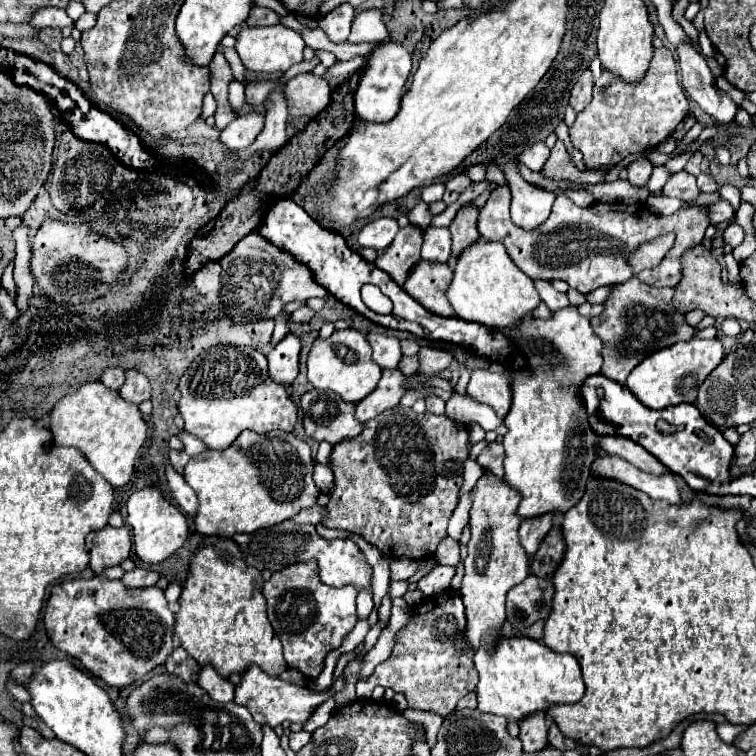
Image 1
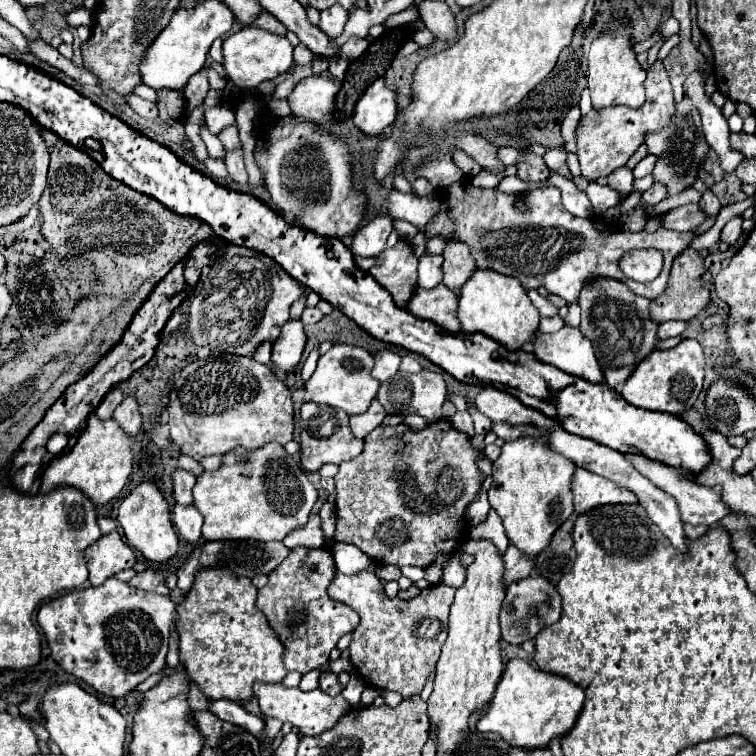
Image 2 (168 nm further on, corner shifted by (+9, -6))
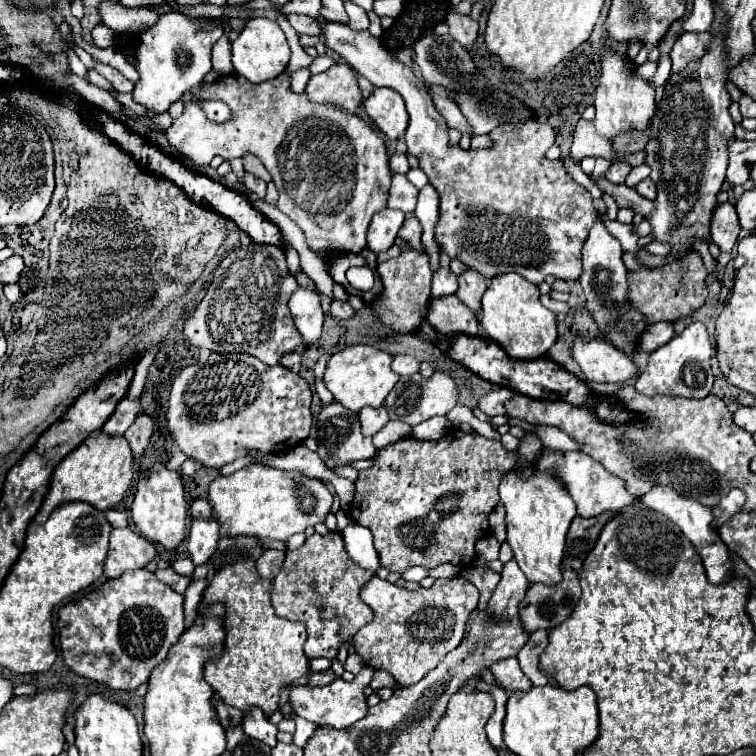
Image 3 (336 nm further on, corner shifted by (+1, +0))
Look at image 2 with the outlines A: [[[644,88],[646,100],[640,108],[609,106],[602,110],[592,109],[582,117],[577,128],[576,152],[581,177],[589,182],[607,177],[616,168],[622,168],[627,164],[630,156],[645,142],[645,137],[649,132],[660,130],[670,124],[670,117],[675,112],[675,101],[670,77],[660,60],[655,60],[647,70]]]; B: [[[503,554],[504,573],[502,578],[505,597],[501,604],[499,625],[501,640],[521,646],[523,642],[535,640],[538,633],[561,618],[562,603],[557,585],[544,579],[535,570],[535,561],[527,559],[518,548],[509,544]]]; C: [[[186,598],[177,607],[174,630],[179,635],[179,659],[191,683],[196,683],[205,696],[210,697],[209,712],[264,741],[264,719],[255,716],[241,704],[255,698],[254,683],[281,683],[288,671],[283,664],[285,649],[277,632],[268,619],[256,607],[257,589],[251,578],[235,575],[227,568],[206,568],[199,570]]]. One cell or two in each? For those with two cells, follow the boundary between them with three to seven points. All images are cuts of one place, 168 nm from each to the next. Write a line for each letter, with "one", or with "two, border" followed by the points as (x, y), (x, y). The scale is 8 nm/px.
A: one
B: two, border (532, 572), (522, 579), (517, 579), (505, 589)
C: two, border (211, 701), (224, 698), (233, 700), (240, 705)

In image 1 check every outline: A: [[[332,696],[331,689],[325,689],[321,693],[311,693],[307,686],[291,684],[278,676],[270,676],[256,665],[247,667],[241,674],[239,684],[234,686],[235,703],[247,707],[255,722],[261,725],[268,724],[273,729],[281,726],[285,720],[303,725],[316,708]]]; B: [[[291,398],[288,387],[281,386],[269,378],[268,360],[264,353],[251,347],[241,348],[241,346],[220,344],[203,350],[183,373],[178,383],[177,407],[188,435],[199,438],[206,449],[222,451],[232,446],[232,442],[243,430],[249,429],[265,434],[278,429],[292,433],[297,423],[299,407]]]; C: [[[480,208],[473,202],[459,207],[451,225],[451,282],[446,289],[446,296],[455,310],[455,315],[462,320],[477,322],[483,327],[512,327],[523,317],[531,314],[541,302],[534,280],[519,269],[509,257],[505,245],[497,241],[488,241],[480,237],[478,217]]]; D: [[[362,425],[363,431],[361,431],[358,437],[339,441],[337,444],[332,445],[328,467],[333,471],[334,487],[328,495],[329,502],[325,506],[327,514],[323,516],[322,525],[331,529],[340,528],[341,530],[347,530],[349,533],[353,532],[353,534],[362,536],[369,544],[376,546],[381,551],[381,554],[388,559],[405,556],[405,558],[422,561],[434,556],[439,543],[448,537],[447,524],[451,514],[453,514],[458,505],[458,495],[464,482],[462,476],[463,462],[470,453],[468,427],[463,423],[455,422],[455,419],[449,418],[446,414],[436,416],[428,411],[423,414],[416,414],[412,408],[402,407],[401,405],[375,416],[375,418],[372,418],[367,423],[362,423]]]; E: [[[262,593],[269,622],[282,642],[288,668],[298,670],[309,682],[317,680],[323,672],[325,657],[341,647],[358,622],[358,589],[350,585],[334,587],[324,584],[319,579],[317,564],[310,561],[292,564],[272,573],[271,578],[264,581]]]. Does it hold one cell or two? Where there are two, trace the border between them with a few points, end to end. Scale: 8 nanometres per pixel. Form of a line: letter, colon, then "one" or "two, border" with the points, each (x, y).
A: one
B: one
C: two, border (480, 237), (473, 241), (452, 264)
D: one
E: one

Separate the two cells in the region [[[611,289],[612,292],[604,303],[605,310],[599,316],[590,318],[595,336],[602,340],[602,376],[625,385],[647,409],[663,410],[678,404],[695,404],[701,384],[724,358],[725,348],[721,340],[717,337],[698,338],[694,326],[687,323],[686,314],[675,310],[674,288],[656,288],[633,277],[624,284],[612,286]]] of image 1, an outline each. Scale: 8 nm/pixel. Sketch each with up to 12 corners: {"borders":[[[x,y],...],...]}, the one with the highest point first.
{"borders":[[[633,277],[590,318],[600,373],[624,385],[644,358],[696,332],[674,288]],[[717,337],[644,358],[625,386],[651,410],[695,404],[724,358]]]}

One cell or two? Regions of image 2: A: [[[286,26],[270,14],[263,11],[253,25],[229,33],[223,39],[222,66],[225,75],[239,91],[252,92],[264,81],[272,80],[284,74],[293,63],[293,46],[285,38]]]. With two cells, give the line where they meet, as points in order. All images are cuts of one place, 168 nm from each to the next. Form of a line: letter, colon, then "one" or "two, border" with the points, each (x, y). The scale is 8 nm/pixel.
A: two, border (252, 25), (268, 31), (284, 37)

